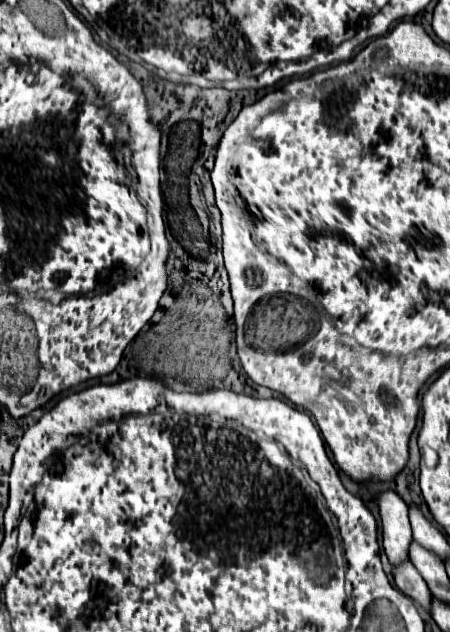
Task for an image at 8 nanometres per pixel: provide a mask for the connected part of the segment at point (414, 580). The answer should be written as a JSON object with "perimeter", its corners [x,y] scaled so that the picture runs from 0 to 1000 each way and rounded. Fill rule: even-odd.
{"perimeter":[[[913,886],[887,889],[887,896],[873,896],[873,915],[882,930],[904,940],[909,946],[927,949],[944,965],[953,965],[953,946],[958,937],[949,930],[949,921],[936,915],[936,908],[927,905],[927,899],[918,896]]]}

